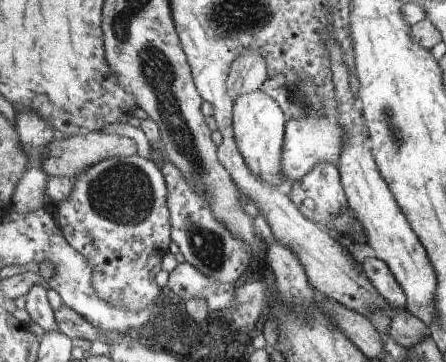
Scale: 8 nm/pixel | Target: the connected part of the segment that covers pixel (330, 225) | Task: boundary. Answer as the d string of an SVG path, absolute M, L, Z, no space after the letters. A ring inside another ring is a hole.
M321 162L312 172L293 184L289 195L306 218L314 221L318 226L322 226L329 232L335 231L334 235L349 232L351 224L351 216L347 213L350 208L349 198L343 186L341 171L334 163Z

